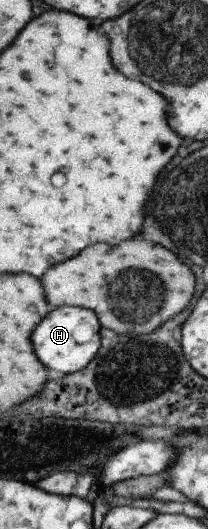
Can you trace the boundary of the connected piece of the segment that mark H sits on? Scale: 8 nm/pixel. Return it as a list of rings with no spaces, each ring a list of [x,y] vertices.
[[[72,306],[52,308],[31,333],[31,347],[47,370],[71,374],[87,366],[97,354],[101,342],[99,330],[101,326],[92,310]]]

